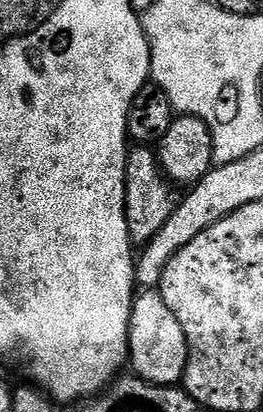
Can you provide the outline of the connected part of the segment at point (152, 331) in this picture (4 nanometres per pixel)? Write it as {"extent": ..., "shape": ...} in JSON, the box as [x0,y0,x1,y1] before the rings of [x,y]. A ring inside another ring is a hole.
{"extent":[128,288,187,387],"shape":[[[145,288],[135,296],[129,319],[128,361],[135,376],[146,383],[160,387],[177,386],[185,378],[187,338],[157,288]]]}

